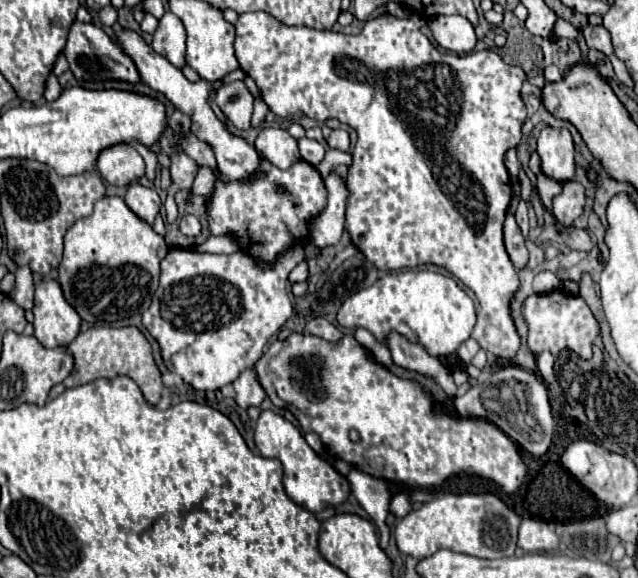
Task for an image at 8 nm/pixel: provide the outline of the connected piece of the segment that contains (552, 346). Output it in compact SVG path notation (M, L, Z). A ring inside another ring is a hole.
M563 287L551 291L551 293L533 293L523 301L523 317L529 325L527 335L527 351L531 355L539 355L543 351L551 351L553 355L559 355L565 347L573 353L577 353L581 359L593 357L593 341L601 335L599 323L593 317L589 305L581 295L571 295Z

